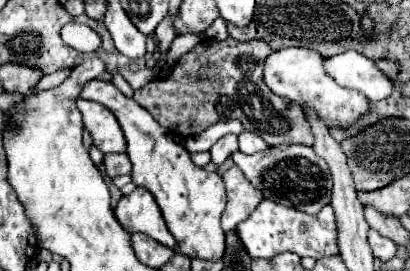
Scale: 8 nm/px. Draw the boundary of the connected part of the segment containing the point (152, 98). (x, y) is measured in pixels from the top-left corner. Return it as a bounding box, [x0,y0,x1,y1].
[134,37,314,147]

